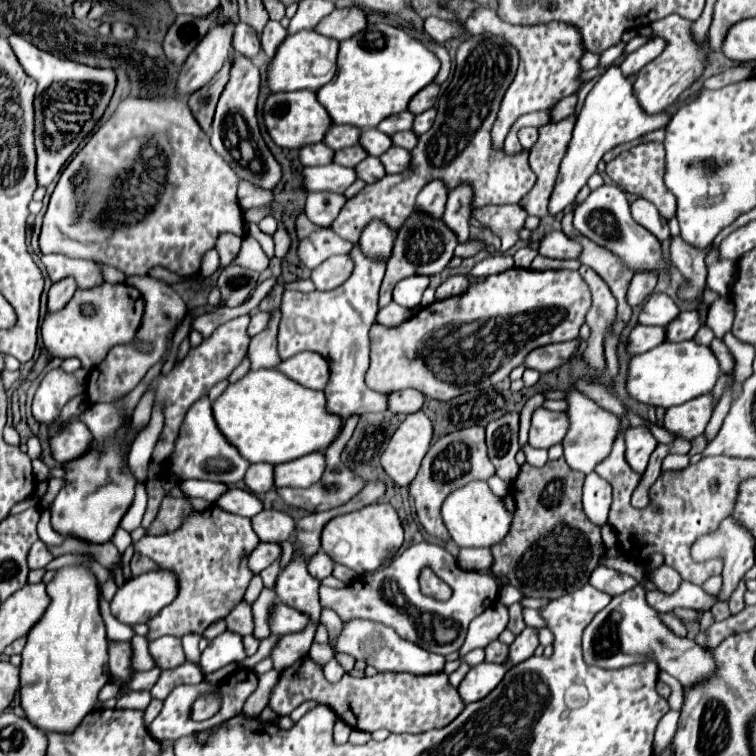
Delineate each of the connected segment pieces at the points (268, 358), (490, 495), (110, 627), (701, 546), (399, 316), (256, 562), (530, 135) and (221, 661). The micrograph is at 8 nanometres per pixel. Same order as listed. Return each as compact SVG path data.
M280 308L270 310L270 322L264 332L256 334L250 342L248 356L252 362L252 370L258 368L276 368L280 362L280 356L276 352L276 336L278 336L278 326L280 326Z
M474 480L464 488L452 492L442 504L442 518L452 536L452 540L462 548L490 548L498 544L510 530L512 514L504 508L502 498L498 498L486 482Z
M104 604L104 610L102 610L102 618L106 622L106 630L108 630L108 640L124 640L124 642L130 642L134 638L134 632L130 626L126 624L120 624L120 620L116 620L108 608L108 604Z
M724 520L714 534L702 536L692 548L694 560L722 558L722 590L718 600L728 600L736 590L744 574L754 566L754 540L748 530L738 526L734 520Z
M390 302L386 308L382 308L382 310L378 312L378 318L376 318L376 320L378 320L378 324L392 328L392 326L400 326L400 322L408 320L412 314L414 314L414 312L412 312L410 308L398 306L396 302Z
M260 542L250 558L248 558L248 568L254 572L254 574L260 574L264 568L268 568L278 556L280 556L280 546L278 544L270 544L270 542Z
M522 128L518 132L518 138L520 138L522 148L532 148L534 142L538 140L538 128Z
M222 632L214 640L210 640L208 648L200 656L200 668L204 674L210 674L230 662L242 662L246 658L242 636L236 632Z

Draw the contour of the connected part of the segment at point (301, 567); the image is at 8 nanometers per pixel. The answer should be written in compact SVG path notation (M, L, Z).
M292 556L292 560L282 568L274 590L280 602L308 614L310 620L318 620L322 610L318 586L320 582L306 570L304 556Z

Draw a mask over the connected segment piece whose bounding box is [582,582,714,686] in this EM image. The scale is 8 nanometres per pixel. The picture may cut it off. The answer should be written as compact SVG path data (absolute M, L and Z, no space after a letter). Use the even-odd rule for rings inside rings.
M646 584L612 598L604 612L596 614L582 638L584 662L600 668L624 668L644 660L656 660L660 670L666 670L682 686L692 686L714 672L714 658L690 638L678 638L660 622L658 612L646 604Z

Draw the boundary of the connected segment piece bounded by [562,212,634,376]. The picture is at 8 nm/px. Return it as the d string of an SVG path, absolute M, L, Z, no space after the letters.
M566 212L566 214L564 214L564 218L562 218L562 232L564 232L566 236L570 236L570 238L574 238L574 240L578 240L578 242L582 244L584 252L582 252L582 256L580 256L580 262L586 264L586 266L590 266L594 272L600 274L600 278L610 286L610 290L612 290L612 294L614 294L614 298L616 298L616 302L618 302L616 320L614 320L614 324L612 324L612 332L610 332L610 344L608 344L608 348L604 348L606 368L608 368L610 376L614 376L614 374L618 372L618 358L616 358L616 342L618 342L618 334L622 332L624 324L630 320L630 314L632 314L632 308L630 308L628 302L626 302L626 290L628 290L628 284L630 284L634 272L632 272L632 268L628 268L622 260L618 260L618 256L612 256L612 252L608 252L606 248L600 248L598 244L592 244L592 240L588 240L588 238L582 236L580 232L576 232L574 226L572 226L572 212Z

